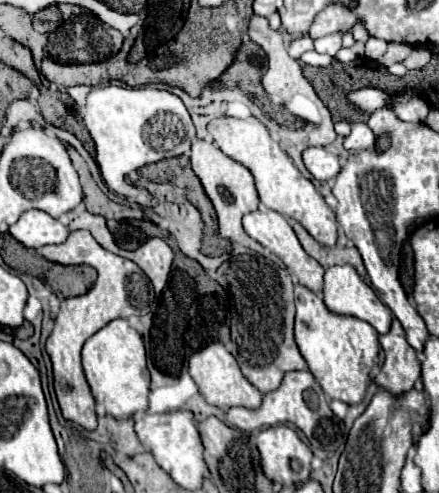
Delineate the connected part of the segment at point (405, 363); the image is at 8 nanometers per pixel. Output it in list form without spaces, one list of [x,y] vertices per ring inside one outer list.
[[[394,319],[390,331],[380,337],[380,345],[386,353],[386,361],[374,381],[392,395],[410,391],[420,377],[420,359],[418,351],[406,341],[406,333],[398,319]]]

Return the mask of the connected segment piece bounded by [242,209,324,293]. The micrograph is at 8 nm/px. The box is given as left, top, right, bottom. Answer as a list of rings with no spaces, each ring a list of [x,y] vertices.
[[[256,209],[256,211],[248,213],[248,215],[244,215],[242,223],[244,223],[246,233],[248,233],[252,239],[256,239],[262,247],[266,247],[268,251],[272,251],[274,255],[278,255],[278,257],[282,259],[282,263],[286,265],[286,269],[288,269],[292,275],[296,275],[298,283],[302,283],[304,287],[308,287],[308,289],[314,291],[314,293],[320,293],[320,291],[322,291],[324,267],[322,267],[318,261],[314,261],[314,259],[302,249],[302,245],[300,245],[296,233],[294,233],[294,229],[288,225],[288,221],[286,221],[284,215],[280,215],[280,213],[272,211],[272,209]]]

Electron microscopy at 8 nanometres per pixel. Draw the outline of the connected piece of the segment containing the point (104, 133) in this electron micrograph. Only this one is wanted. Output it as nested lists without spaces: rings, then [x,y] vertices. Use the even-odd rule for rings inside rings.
[[[106,85],[88,93],[84,125],[96,145],[96,163],[110,191],[130,197],[126,175],[160,159],[190,155],[194,125],[182,99],[166,89]]]

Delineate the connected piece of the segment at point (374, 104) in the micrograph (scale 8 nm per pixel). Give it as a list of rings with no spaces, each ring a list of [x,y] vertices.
[[[370,87],[350,91],[350,97],[348,97],[348,101],[350,101],[352,105],[356,105],[356,107],[360,107],[362,111],[368,111],[368,113],[384,107],[390,99],[392,99],[392,97],[386,93],[386,89],[370,89]]]

